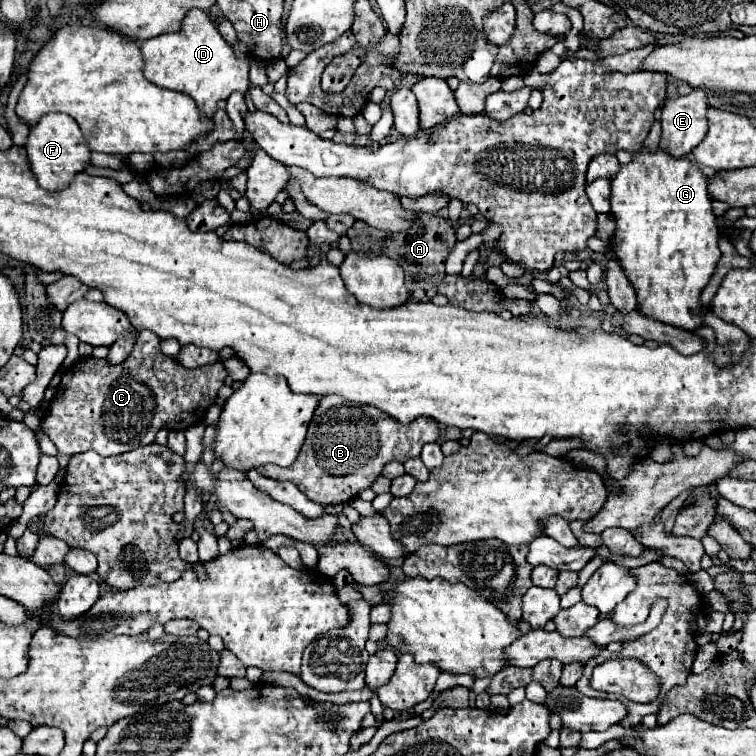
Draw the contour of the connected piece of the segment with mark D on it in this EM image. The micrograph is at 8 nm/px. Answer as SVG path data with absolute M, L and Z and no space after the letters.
M192 8L186 14L186 18L182 20L182 28L176 34L160 34L156 38L144 40L142 54L146 60L144 76L152 84L168 90L186 92L196 100L198 108L206 116L214 114L220 100L226 100L234 92L246 94L248 90L250 62L238 60L234 56L232 46L218 32L208 12L200 8Z

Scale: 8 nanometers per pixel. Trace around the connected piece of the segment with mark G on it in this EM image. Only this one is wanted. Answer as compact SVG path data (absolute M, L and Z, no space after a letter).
M640 148L632 154L628 164L620 166L620 172L612 178L612 216L616 220L616 234L612 238L612 250L624 266L624 272L638 296L638 310L664 324L672 324L684 330L694 330L702 324L700 312L708 310L700 304L698 296L708 284L710 274L720 258L718 248L718 224L712 212L712 198L708 194L708 178L688 156L674 158L662 148Z

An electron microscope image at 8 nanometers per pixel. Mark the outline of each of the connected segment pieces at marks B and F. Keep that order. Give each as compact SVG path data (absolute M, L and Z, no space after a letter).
M324 396L314 412L298 460L288 468L266 464L260 472L272 480L294 482L316 504L344 506L362 490L370 488L388 462L416 458L424 444L438 442L438 438L440 428L432 418L416 418L410 426L400 426L394 418L374 406L348 402L340 396Z
M50 112L44 114L36 124L30 126L30 134L26 140L26 154L30 160L30 168L44 190L62 190L70 184L76 172L82 172L90 164L90 150L86 140L74 122L72 116Z

